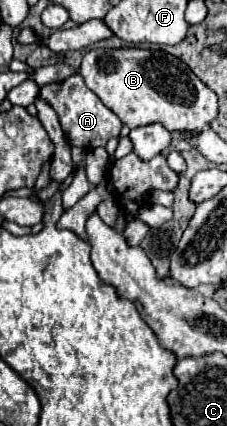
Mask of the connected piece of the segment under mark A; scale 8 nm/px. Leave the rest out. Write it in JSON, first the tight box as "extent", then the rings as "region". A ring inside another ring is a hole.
{"extent":[41,74,123,150],"region":[[[79,74],[63,80],[61,84],[55,82],[55,84],[43,86],[41,98],[45,102],[49,102],[53,106],[53,110],[57,112],[59,124],[65,130],[71,146],[91,150],[97,146],[105,146],[109,138],[117,138],[121,132],[121,126],[123,126],[121,120],[103,102],[99,102],[99,98],[91,90],[87,90],[87,86]]]}

